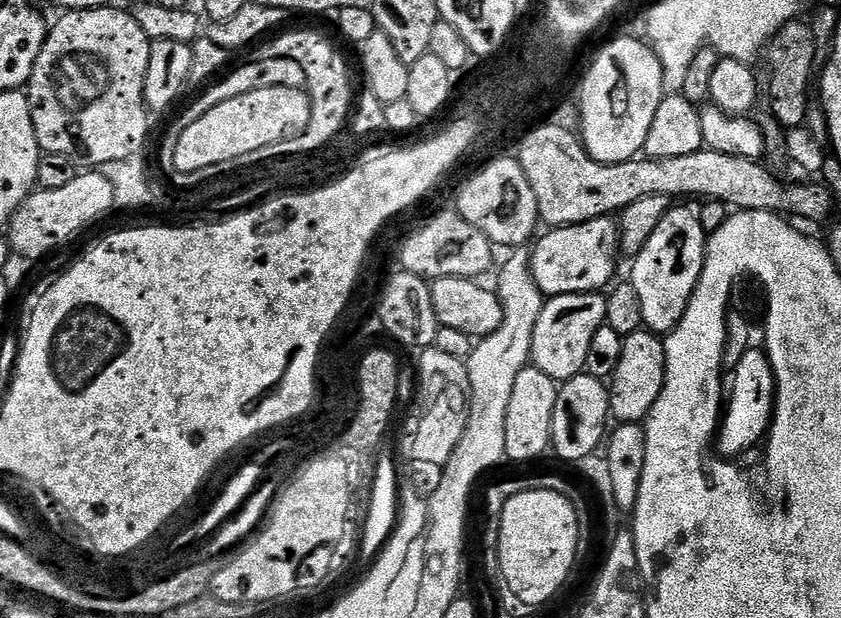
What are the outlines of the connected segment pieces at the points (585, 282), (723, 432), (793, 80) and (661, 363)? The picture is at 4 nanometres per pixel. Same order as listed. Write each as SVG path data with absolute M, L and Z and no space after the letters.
M612 216L594 218L582 224L552 228L548 232L539 240L536 248L533 247L530 254L535 282L545 297L565 296L568 293L578 292L600 292L613 283L616 252L618 256L622 245L620 229Z
M761 347L751 348L744 354L744 360L733 368L732 382L728 398L730 404L728 406L727 403L716 443L719 453L726 458L738 458L736 456L746 453L759 441L761 443L771 429L776 403L776 376L767 351Z
M803 19L791 20L786 26L782 26L776 31L775 36L768 42L766 57L768 56L768 84L766 80L766 100L772 107L772 112L776 115L778 123L784 130L799 128L805 123L804 115L808 112L808 83L813 83L816 68L816 36L812 33L812 28L808 24L803 24Z
M641 330L624 337L622 359L618 370L610 377L608 410L613 421L621 424L640 424L647 420L654 402L664 389L666 382L666 354L664 341L655 332Z

